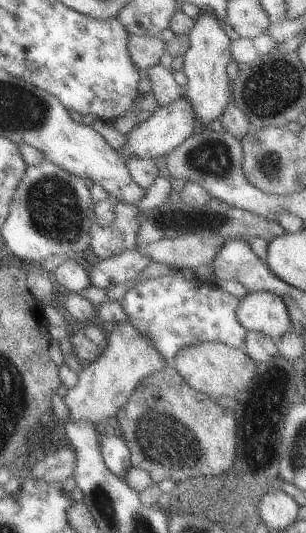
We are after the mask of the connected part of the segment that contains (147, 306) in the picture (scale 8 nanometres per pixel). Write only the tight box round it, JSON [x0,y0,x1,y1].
[118,276,247,365]

